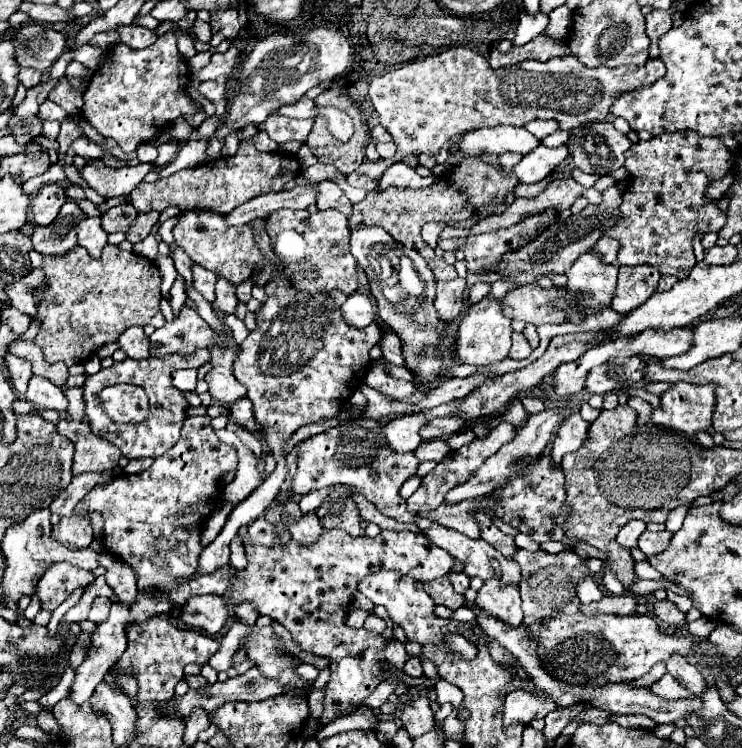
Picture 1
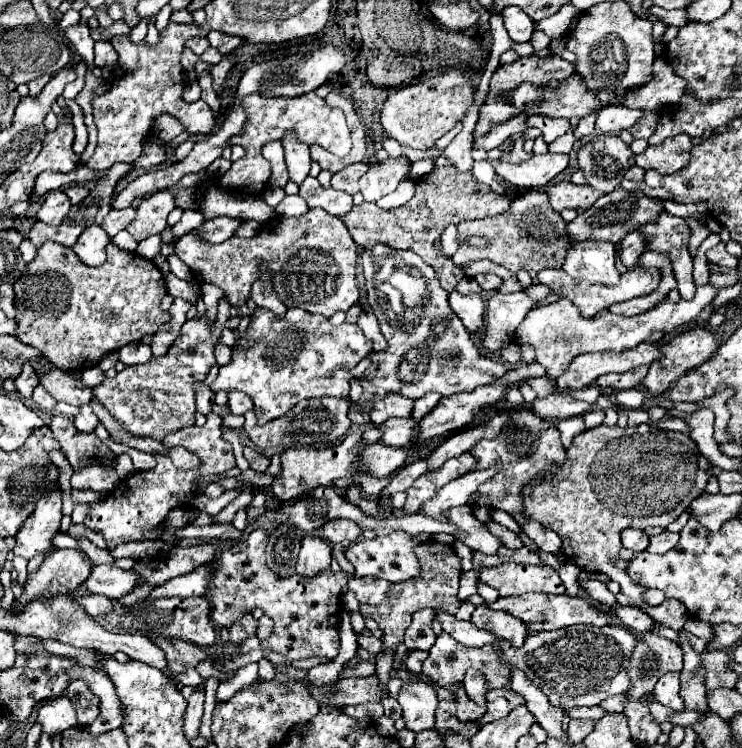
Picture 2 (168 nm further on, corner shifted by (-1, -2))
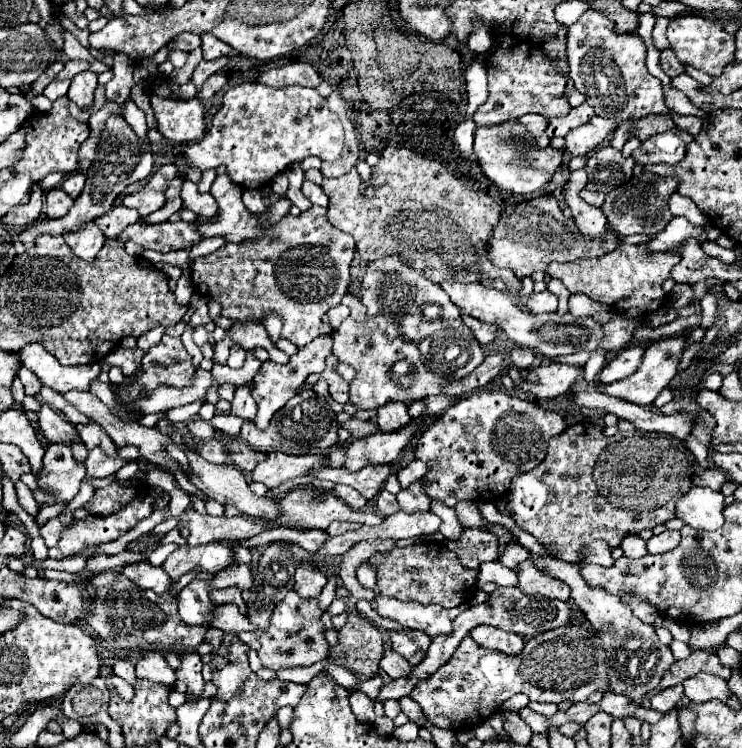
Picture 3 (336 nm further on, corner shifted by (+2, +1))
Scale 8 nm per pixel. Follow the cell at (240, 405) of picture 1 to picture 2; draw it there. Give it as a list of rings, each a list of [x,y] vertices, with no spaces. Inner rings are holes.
[[[319,397],[317,401],[297,403],[285,417],[273,419],[265,425],[257,425],[255,413],[249,411],[249,413],[245,413],[243,431],[247,433],[251,443],[255,443],[259,449],[269,449],[269,447],[279,447],[279,445],[283,445],[285,449],[299,447],[299,445],[325,449],[325,445],[335,445],[349,431],[351,423],[349,423],[347,413],[349,413],[349,399],[347,397],[341,397],[341,399]]]

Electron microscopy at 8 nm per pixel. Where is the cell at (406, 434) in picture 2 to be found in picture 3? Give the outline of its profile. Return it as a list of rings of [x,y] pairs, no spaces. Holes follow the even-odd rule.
[[[348,420],[342,426],[348,428],[354,438],[364,438],[364,436],[370,436],[370,434],[378,432],[378,426],[372,420],[366,420],[366,422],[364,420]]]

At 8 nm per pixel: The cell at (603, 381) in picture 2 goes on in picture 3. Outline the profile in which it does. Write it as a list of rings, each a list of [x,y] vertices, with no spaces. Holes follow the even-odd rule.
[[[630,346],[630,348],[624,348],[616,354],[614,360],[610,360],[598,374],[598,380],[602,384],[612,384],[612,382],[618,382],[622,378],[628,378],[630,374],[634,374],[640,364],[642,364],[642,356],[644,356],[644,348],[640,346]]]

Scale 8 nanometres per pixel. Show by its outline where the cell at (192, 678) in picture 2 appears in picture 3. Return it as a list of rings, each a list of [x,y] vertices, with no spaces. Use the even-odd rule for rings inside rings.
[[[144,650],[136,662],[136,676],[138,678],[152,678],[154,682],[170,684],[176,682],[176,670],[168,666],[164,652],[160,650]]]

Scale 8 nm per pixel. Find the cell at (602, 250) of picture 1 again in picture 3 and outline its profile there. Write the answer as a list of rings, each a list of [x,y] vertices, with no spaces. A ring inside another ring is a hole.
[[[676,216],[672,218],[672,222],[658,234],[654,234],[644,246],[652,252],[666,252],[672,250],[674,246],[678,246],[678,242],[684,242],[684,238],[698,238],[702,234],[702,230],[706,232],[708,240],[716,240],[720,236],[720,230],[714,230],[714,226],[694,226],[690,224],[686,218]]]

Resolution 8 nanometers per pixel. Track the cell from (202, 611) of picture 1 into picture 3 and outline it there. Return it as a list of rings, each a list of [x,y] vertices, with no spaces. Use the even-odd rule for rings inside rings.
[[[102,572],[92,576],[86,598],[86,622],[104,638],[112,648],[148,648],[152,644],[170,646],[180,642],[188,648],[196,648],[204,642],[206,628],[182,624],[178,616],[176,598],[170,594],[156,594],[154,590],[142,590],[118,572]]]

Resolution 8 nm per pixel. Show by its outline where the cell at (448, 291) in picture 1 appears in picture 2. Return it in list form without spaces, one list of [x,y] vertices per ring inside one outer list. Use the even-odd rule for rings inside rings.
[[[451,291],[449,305],[459,315],[459,319],[463,321],[463,325],[469,333],[477,333],[483,327],[485,303],[483,303],[481,295],[477,295],[477,293],[475,295],[461,295],[457,291]]]

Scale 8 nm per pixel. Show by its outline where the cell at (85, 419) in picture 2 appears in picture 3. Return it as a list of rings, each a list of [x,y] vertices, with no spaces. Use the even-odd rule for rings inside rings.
[[[90,420],[88,424],[78,424],[76,428],[78,428],[78,434],[80,434],[80,438],[82,438],[82,442],[86,444],[88,450],[102,446],[108,454],[114,454],[114,450],[116,450],[114,442],[110,440],[110,436],[100,426],[94,424],[94,420]]]

